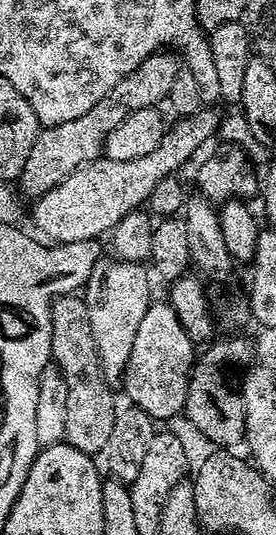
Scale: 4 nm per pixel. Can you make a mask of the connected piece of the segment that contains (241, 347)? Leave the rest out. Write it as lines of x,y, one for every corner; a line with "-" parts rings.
227,338
220,344
219,350
211,350
203,359
194,363
191,377
187,379
187,395
183,405
182,417
191,421
191,426
203,438
208,438
215,448
235,448
244,441
245,408
242,393
230,390
223,383
223,365
228,362
235,366
238,362
247,364
253,358
253,342
248,338

